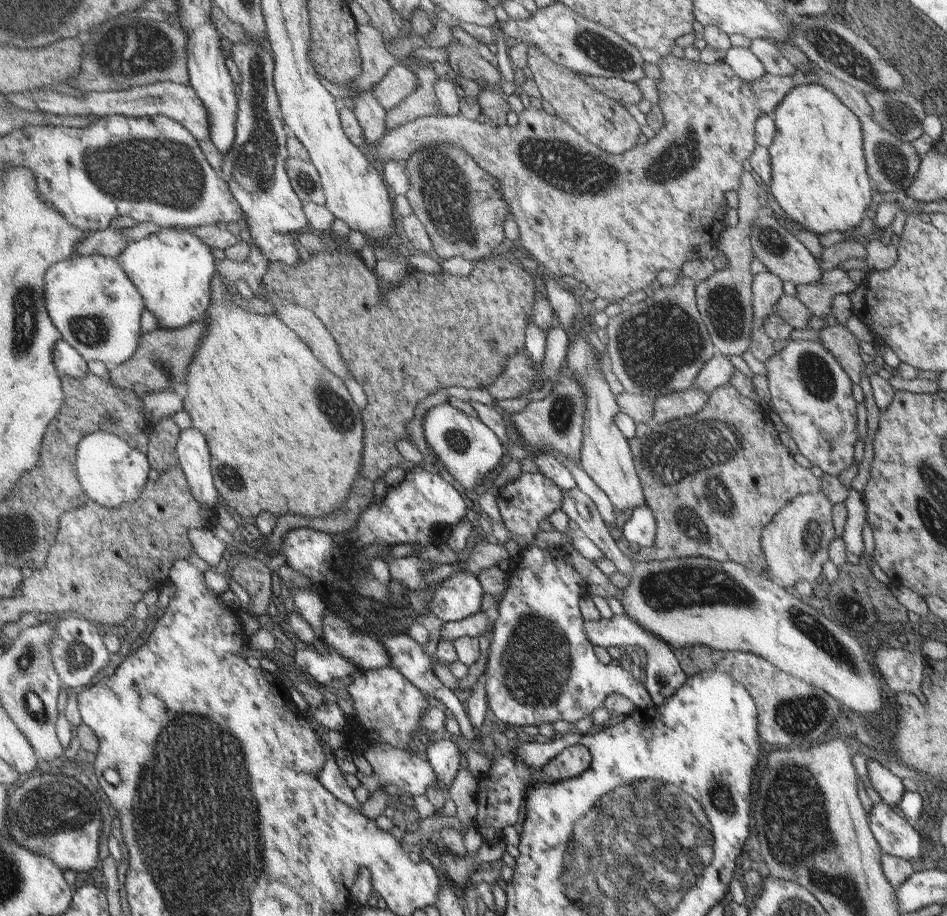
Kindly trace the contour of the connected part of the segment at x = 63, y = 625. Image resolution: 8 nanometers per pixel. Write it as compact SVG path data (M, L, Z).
M59 616L53 617L57 620L57 631L49 644L49 652L52 661L60 674L61 681L69 691L80 693L87 687L92 686L96 676L110 664L110 652L106 647L105 638L100 634L94 622L84 617Z

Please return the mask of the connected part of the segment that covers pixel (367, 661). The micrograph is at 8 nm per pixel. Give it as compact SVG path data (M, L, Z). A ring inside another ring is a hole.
M322 623L323 637L329 646L334 646L343 655L352 660L352 663L359 669L358 673L388 667L392 663L391 655L388 654L386 648L370 635L361 634L356 631L348 630L348 628L332 628L330 624Z

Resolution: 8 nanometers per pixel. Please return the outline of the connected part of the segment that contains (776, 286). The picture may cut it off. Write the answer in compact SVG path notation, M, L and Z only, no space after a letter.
M772 272L753 276L753 330L763 330L763 324L773 313L775 305L784 295L783 284Z

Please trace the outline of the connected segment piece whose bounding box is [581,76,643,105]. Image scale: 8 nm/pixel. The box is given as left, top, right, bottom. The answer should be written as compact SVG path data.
M581 76L597 92L625 104L638 105L643 100L642 92L636 83L617 77Z

